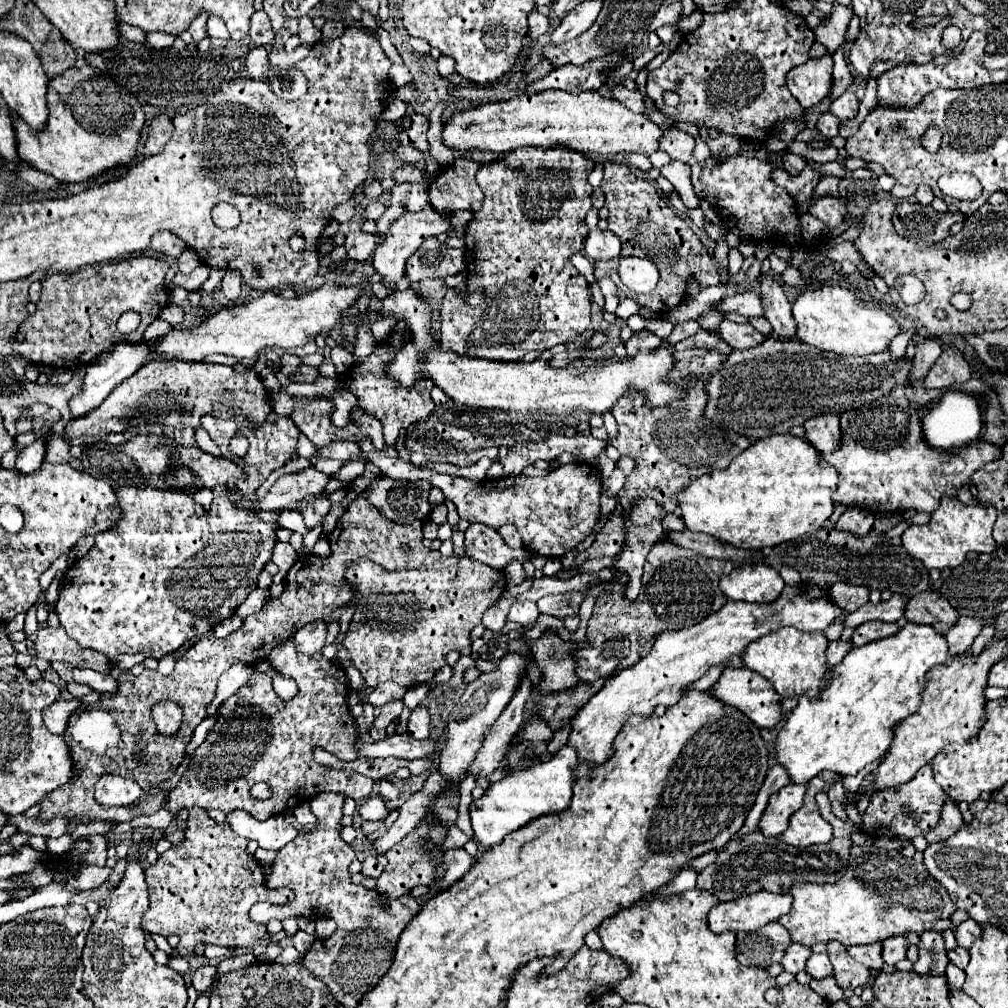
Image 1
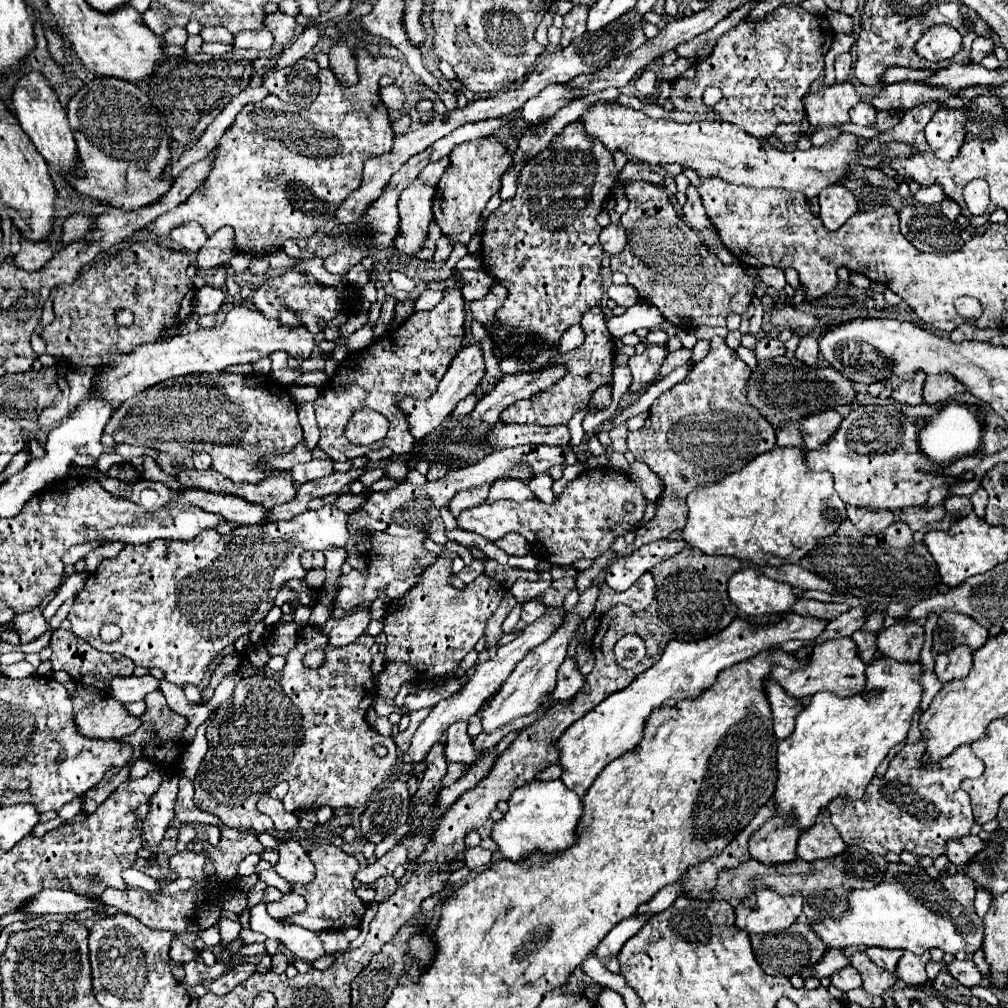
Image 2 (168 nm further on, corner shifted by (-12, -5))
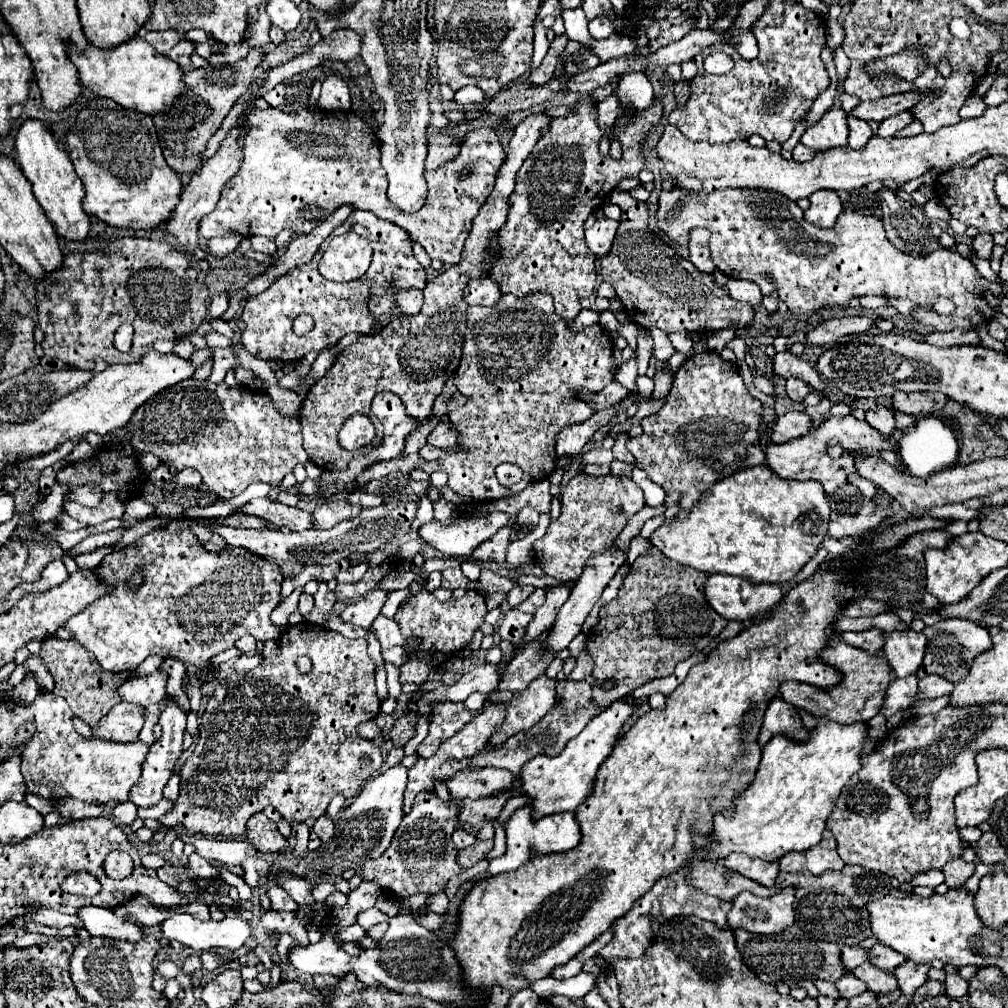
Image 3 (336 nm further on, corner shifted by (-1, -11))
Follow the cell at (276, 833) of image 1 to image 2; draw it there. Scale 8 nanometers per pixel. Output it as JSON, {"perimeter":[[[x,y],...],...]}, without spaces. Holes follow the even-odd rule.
{"perimeter":[[[296,838],[278,840],[276,852],[280,856],[274,866],[278,876],[282,876],[288,882],[302,882],[302,884],[306,884],[314,878],[314,866],[312,866],[306,850],[302,848],[302,844]]]}

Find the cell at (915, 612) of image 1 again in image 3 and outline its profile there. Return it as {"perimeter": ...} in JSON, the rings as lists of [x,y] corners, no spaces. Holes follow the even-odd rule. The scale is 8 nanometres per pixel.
{"perimeter":[[[957,618],[939,620],[933,626],[925,626],[923,634],[927,636],[927,654],[933,656],[931,664],[935,674],[943,676],[951,684],[957,684],[957,680],[963,680],[969,672],[969,664],[973,664],[973,660],[981,652],[991,648],[991,636],[987,628],[981,628],[979,624],[973,624],[971,620],[957,620]]]}

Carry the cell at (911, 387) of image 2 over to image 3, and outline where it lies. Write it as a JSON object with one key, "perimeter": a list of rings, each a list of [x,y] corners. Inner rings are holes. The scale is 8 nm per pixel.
{"perimeter":[[[877,406],[873,410],[867,410],[865,422],[869,422],[871,428],[877,428],[883,436],[889,436],[895,430],[895,412],[891,406]]]}

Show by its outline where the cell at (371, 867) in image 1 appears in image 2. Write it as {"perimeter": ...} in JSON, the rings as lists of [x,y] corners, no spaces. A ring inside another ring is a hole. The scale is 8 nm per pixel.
{"perimeter":[[[388,876],[388,878],[382,878],[380,882],[376,882],[376,888],[374,890],[376,890],[376,902],[384,902],[396,890],[394,876]]]}

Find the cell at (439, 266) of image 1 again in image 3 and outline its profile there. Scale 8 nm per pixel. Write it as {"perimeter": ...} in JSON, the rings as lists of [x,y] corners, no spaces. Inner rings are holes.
{"perimeter":[[[489,276],[469,280],[465,286],[465,300],[469,306],[481,304],[481,306],[493,306],[501,298],[501,290],[497,288],[497,282],[493,282]]]}

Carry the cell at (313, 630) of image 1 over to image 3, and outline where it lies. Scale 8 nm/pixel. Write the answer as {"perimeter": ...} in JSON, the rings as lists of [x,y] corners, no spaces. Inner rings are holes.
{"perimeter":[[[375,588],[373,592],[369,592],[367,596],[359,598],[357,602],[349,604],[347,610],[341,614],[345,620],[349,620],[351,624],[359,626],[359,628],[369,628],[373,624],[373,620],[379,616],[385,600],[387,600],[387,590]],[[349,614],[349,618],[347,618]]]}

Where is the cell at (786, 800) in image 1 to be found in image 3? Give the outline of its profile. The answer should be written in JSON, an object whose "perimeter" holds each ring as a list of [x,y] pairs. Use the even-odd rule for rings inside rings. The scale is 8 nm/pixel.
{"perimeter":[[[729,854],[723,860],[723,866],[731,872],[737,872],[745,878],[759,882],[765,888],[771,888],[779,874],[779,862],[763,862],[759,858],[749,858],[745,854]]]}

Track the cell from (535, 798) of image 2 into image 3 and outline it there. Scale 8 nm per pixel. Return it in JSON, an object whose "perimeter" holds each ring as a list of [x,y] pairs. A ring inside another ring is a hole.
{"perimeter":[[[525,806],[517,810],[507,824],[507,852],[501,858],[495,858],[489,862],[487,872],[491,876],[499,872],[511,872],[517,870],[519,866],[527,864],[535,854],[553,854],[553,852],[567,852],[575,848],[581,840],[581,830],[575,820],[573,812],[561,812],[561,814],[551,814],[541,820],[531,820],[531,808]]]}

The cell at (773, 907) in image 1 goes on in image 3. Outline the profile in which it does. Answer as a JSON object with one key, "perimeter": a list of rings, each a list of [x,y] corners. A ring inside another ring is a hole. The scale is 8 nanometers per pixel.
{"perimeter":[[[785,888],[769,898],[741,892],[733,898],[727,920],[731,928],[745,928],[753,934],[777,934],[795,922],[793,902],[795,888]]]}

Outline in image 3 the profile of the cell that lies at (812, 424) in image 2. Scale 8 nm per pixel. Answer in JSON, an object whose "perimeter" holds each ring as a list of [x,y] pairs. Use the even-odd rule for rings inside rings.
{"perimeter":[[[787,412],[783,416],[777,416],[777,420],[771,424],[769,430],[769,442],[783,444],[793,438],[805,436],[811,430],[811,418],[805,412]]]}

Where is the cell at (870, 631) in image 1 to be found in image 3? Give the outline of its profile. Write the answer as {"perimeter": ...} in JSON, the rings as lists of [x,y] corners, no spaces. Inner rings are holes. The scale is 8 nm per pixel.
{"perimeter":[[[891,632],[885,636],[883,654],[893,668],[897,678],[905,678],[917,674],[921,668],[921,660],[925,656],[925,634],[923,632]]]}

